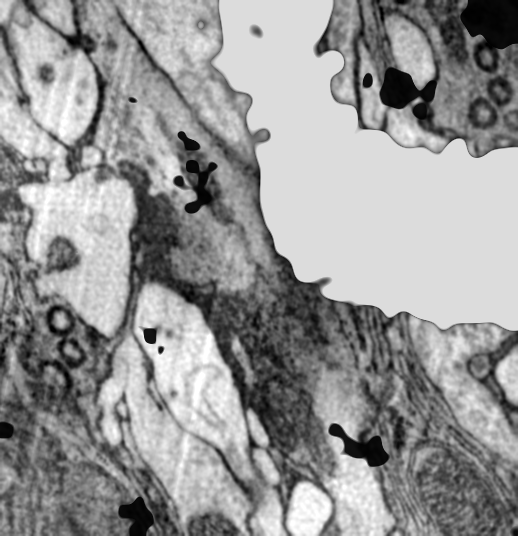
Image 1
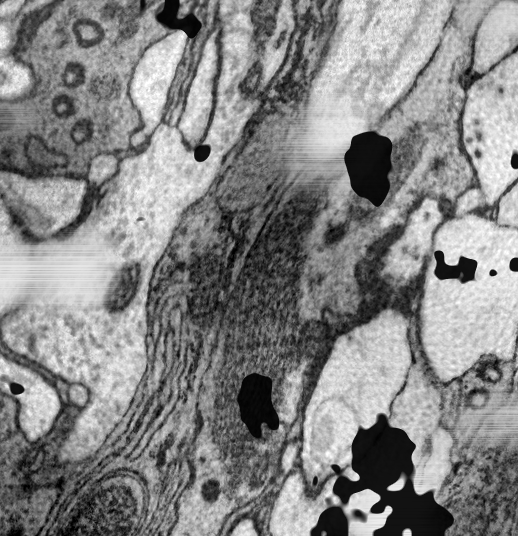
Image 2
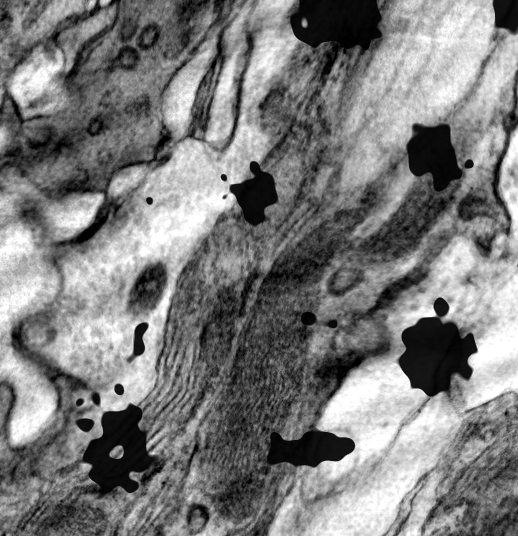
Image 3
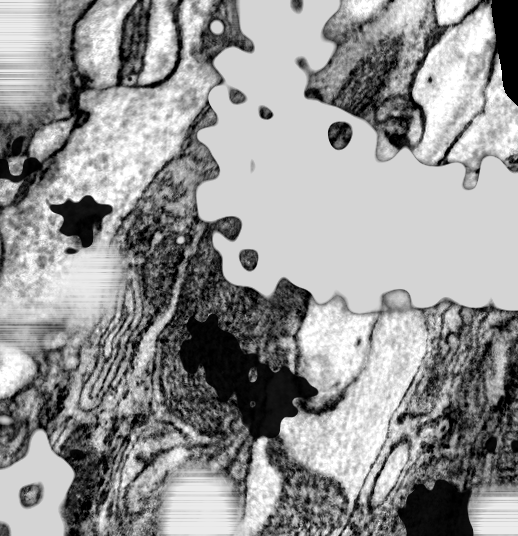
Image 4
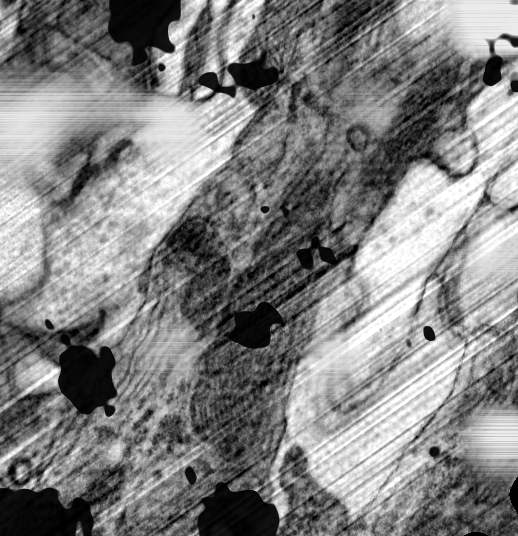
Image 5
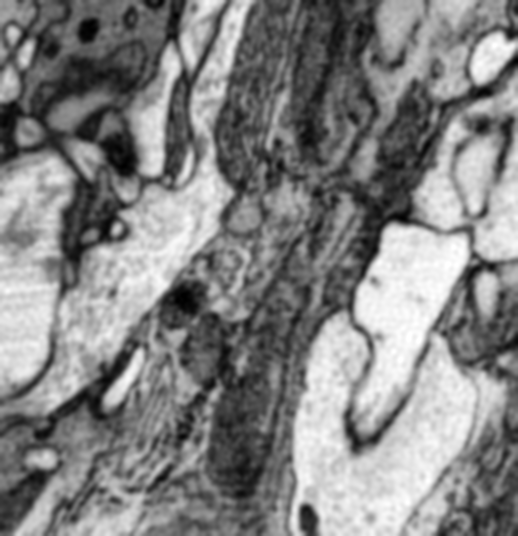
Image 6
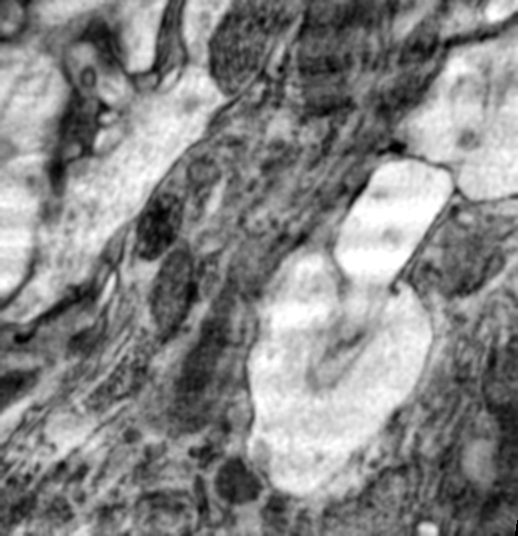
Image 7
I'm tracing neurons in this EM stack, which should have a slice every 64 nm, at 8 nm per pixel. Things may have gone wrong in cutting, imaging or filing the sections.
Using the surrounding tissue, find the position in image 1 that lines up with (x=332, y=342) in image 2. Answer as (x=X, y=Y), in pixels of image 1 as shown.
(x=205, y=306)

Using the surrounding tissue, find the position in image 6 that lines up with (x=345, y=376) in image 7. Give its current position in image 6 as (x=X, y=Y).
(x=388, y=431)

